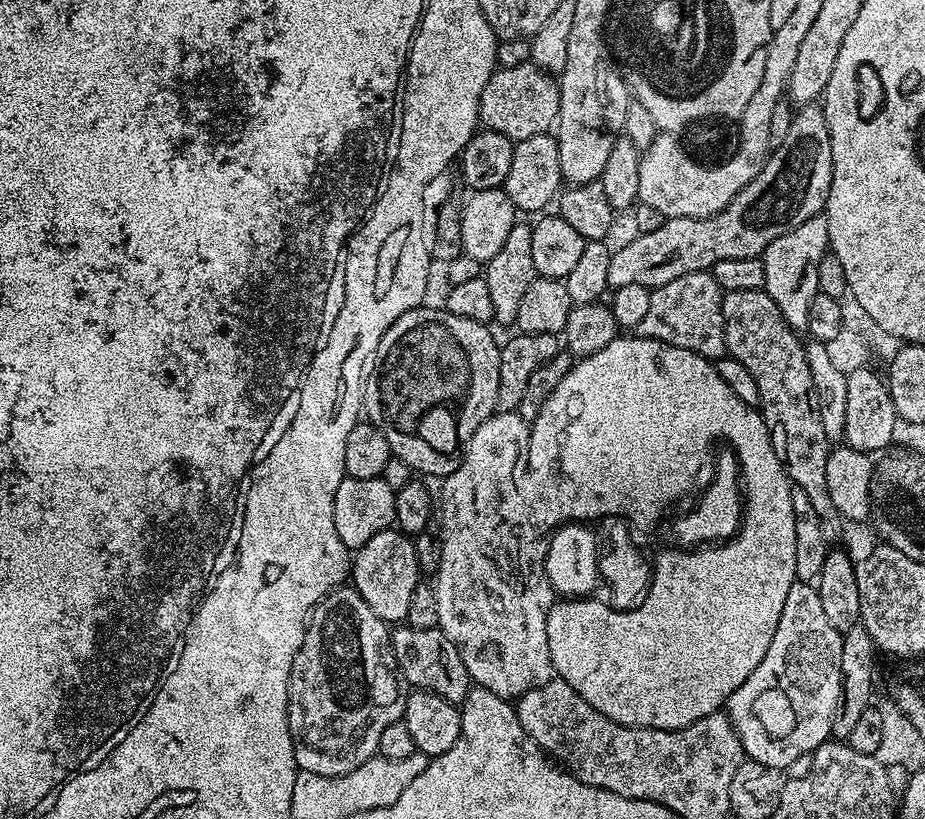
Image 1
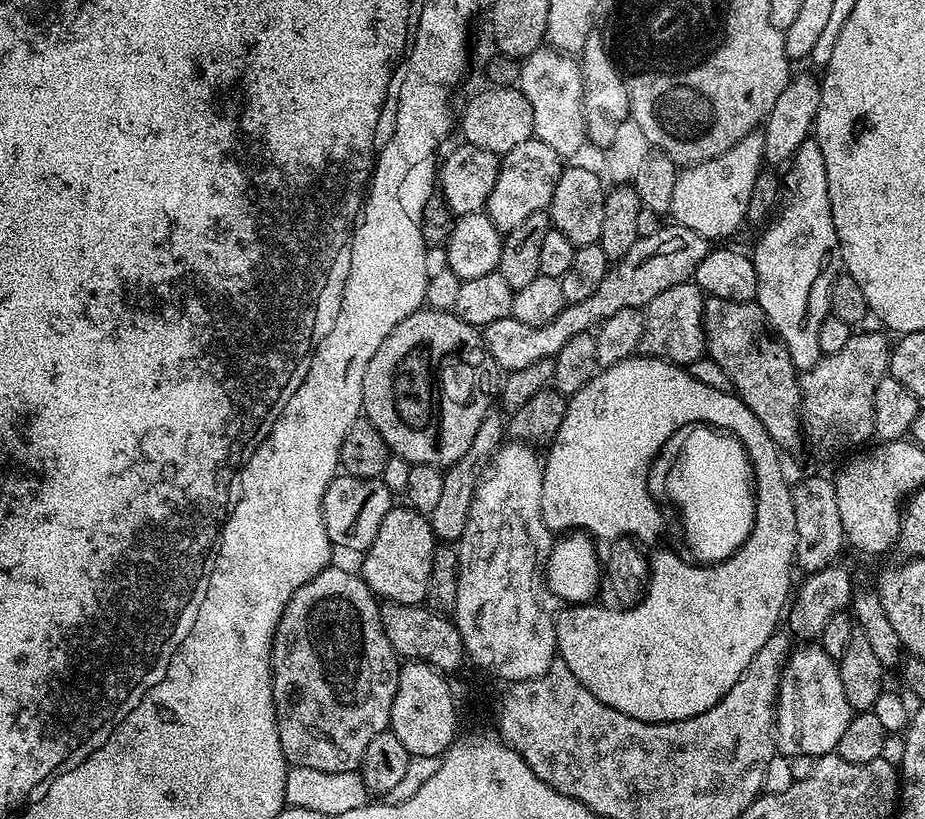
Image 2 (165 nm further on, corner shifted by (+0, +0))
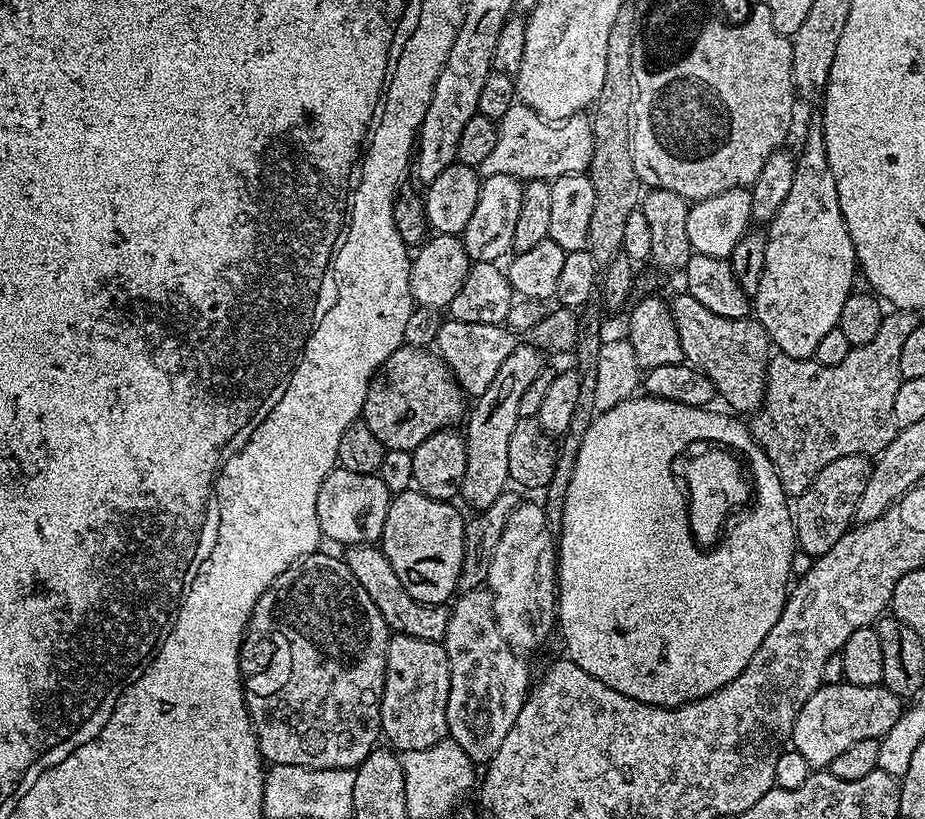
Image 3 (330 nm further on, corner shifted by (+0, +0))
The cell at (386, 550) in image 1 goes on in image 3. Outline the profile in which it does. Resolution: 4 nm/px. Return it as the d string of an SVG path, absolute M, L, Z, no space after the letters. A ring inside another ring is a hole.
M419 490L397 492L391 497L386 526L382 530L378 544L383 548L390 566L394 566L394 574L398 574L398 582L406 586L406 594L423 604L448 604L456 592L456 582L462 564L464 549L464 522L455 503L447 500L435 500Z

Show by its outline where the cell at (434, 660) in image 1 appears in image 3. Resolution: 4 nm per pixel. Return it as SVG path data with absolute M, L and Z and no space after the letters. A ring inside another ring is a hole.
M353 544L343 549L342 559L350 574L358 578L358 586L362 586L366 594L370 594L370 602L378 606L378 614L382 614L393 633L410 638L443 641L446 626L450 622L449 605L423 604L410 598L410 594L406 594L406 586L398 582L398 574L394 574L394 566L390 566L383 548L376 544Z

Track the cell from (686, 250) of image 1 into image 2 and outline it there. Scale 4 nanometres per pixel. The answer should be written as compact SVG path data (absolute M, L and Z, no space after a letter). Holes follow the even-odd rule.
M675 222L665 223L654 234L641 236L630 250L626 250L621 260L609 267L606 278L602 278L598 290L594 290L586 302L567 305L554 322L548 322L546 326L526 326L526 322L507 316L487 324L482 330L484 341L497 369L510 373L522 366L530 366L530 362L551 360L560 353L562 346L566 346L566 342L570 342L570 338L574 338L574 334L592 332L602 321L610 318L610 314L618 314L618 310L626 308L643 309L654 294L662 294L662 290L670 290L670 286L689 283L709 250L710 244L705 237Z

